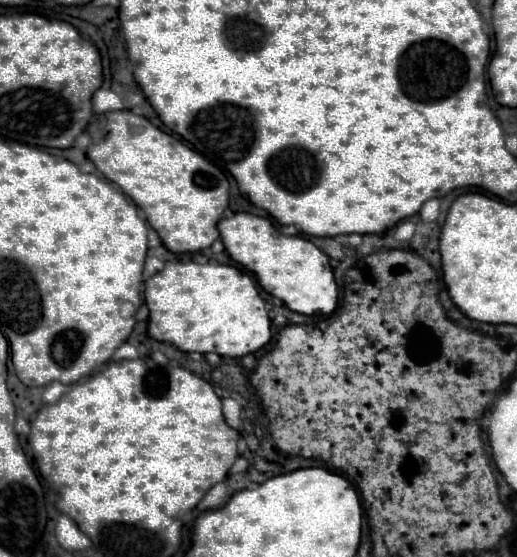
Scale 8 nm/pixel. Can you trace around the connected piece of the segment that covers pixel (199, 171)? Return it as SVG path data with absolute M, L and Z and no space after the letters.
M128 110L106 112L88 126L92 142L86 156L98 172L118 184L132 202L142 208L146 222L158 232L164 246L174 252L198 252L218 238L216 224L228 207L228 180L220 168L190 150L178 138L162 132L144 116Z

